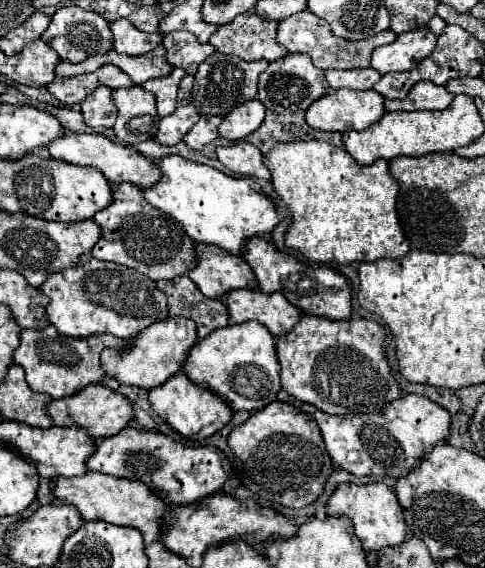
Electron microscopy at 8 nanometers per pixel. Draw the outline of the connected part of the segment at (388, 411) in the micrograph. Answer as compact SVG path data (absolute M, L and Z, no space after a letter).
M284 390L278 394L278 400L290 402L298 410L310 414L322 430L330 458L342 470L356 476L402 478L418 466L418 462L424 458L426 452L430 452L438 442L444 442L450 432L450 414L442 406L430 402L426 396L416 394L406 394L386 404L384 410L378 414L358 414L358 416L332 416L320 412L318 408L292 398Z

